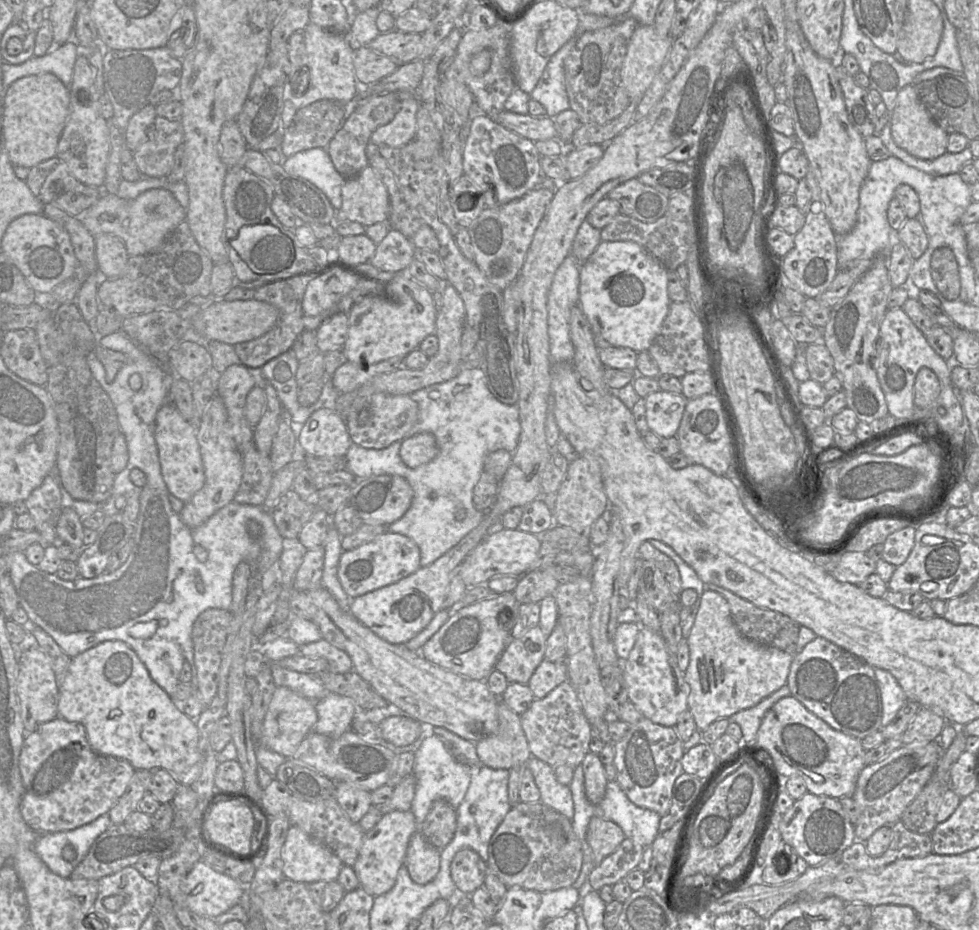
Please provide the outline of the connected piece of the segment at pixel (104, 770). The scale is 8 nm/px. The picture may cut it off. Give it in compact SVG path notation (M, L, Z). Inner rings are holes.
M60 716L26 734L19 756L19 769L24 787L20 804L21 815L27 825L37 833L73 830L108 813L123 795L135 773L134 767L128 761L95 752L89 745L84 726Z

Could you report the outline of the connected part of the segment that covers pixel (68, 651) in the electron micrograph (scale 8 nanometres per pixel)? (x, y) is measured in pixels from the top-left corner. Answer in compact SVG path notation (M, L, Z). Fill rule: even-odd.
M122 330L106 336L98 336L97 343L104 348L119 351L128 357L128 364L122 367L111 383L106 381L106 371L103 364L92 353L86 357L87 365L102 389L107 393L115 408L120 432L125 436L129 459L126 467L115 474L112 494L105 503L75 500L66 491L61 483L57 466L54 466L50 475L57 482L61 493L62 508L73 508L80 518L91 516L95 511L102 509L107 516L118 511L113 508L114 498L118 495L139 496L140 510L135 521L133 548L127 560L115 571L103 573L98 577L86 579L78 576L74 580L60 579L55 573L42 571L38 566L31 564L23 552L7 553L7 564L10 576L15 587L19 606L28 615L29 621L43 629L59 645L62 651L71 659L89 650L90 648L109 640L119 640L130 646L145 665L152 680L161 687L172 699L179 682L179 674L184 664L189 664L192 672L190 684L197 688L197 671L194 663L194 648L191 638L192 626L196 618L205 610L229 610L232 603L232 579L237 565L248 563L252 568L252 585L270 567L278 572L278 560L283 551L282 540L273 517L260 506L240 504L231 501L202 525L190 529L180 518L179 513L172 507L175 496L170 494L161 472L158 449L155 441L155 417L160 407L168 402L169 385L173 374L167 373L155 363L143 350L143 347L131 340ZM139 374L142 386L133 390L129 386L129 377ZM133 468L139 468L146 476L143 487L136 486L130 479ZM249 520L261 525L262 532L259 538L252 538L246 529ZM198 544L208 553L205 562L200 563L193 554L193 546Z

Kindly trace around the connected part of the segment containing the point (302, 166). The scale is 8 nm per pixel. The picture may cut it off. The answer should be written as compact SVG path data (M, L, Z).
M312 148L295 153L282 163L284 170L314 183L338 211L346 179L336 170L327 148Z

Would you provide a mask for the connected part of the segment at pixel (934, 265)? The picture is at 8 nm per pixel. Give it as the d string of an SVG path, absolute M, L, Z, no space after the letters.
M939 247L934 250L930 261L931 277L941 295L947 300L956 300L960 295L958 265L952 250Z

